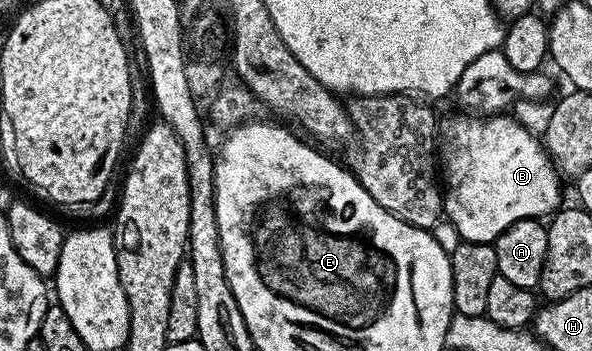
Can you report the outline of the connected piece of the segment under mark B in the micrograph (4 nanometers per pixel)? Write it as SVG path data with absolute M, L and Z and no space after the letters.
M458 115L442 118L437 133L437 157L445 182L443 212L451 220L450 228L460 238L473 243L493 243L508 227L518 221L543 219L560 208L559 180L561 174L547 156L538 136L523 129L511 115Z

